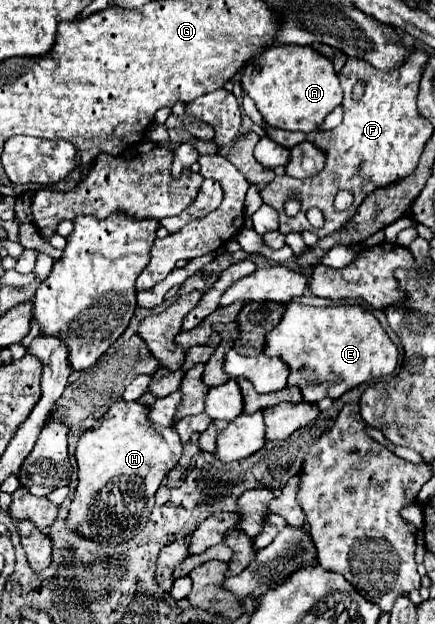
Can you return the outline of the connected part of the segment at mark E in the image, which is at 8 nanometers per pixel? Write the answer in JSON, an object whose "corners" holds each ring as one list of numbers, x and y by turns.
{"corners":[[297,301,287,303,285,317,269,333,265,351,271,357,281,355,289,363,289,385,297,385,309,403,323,397,337,399,361,383,381,379,393,373,399,361,397,345,369,311,361,307,307,307]]}

